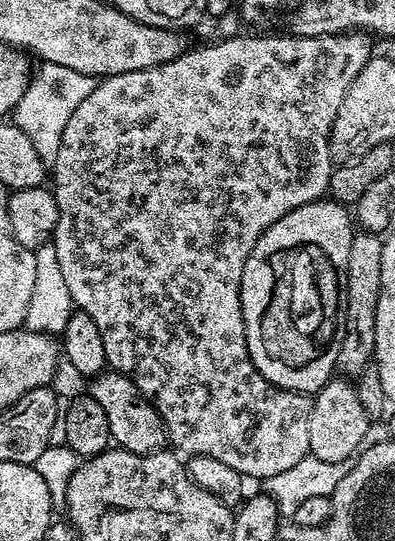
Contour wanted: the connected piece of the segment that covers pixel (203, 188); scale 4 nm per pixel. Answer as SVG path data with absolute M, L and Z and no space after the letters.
M347 32L345 34L321 34L320 36L312 36L311 38L300 38L297 36L287 36L288 38L226 38L223 42L214 42L211 46L198 46L187 49L185 54L176 56L176 60L168 60L159 66L152 68L144 68L136 72L124 72L123 74L112 74L109 78L101 79L95 85L94 91L90 93L82 103L80 108L76 108L72 112L72 120L68 124L68 128L64 128L64 136L60 140L60 152L56 152L56 160L52 163L52 189L54 199L58 205L58 223L54 229L54 237L52 244L56 248L56 256L60 260L60 269L64 275L65 282L68 283L68 292L72 292L72 300L75 307L79 311L87 313L92 318L93 323L100 330L100 337L104 342L104 354L106 356L106 366L111 370L117 370L118 373L128 376L132 380L132 384L136 384L136 388L140 388L140 392L150 403L156 408L156 412L164 420L166 432L169 441L183 455L193 456L212 456L212 460L220 460L220 464L228 464L228 468L236 468L236 472L240 472L247 479L259 478L265 480L277 473L285 472L288 468L292 468L294 464L304 460L310 454L309 446L309 414L311 408L311 399L305 394L294 394L291 390L285 390L279 386L273 386L268 380L264 380L264 376L260 376L260 372L252 364L250 359L250 349L248 348L248 340L246 339L246 329L244 328L244 316L242 315L242 305L240 304L240 280L244 272L244 264L248 260L248 256L252 252L250 242L256 244L256 240L260 240L260 236L264 236L264 232L268 232L268 228L272 228L272 224L276 224L276 220L280 220L284 216L288 216L288 212L292 212L296 208L300 208L309 202L317 202L330 189L330 176L335 167L335 162L330 155L330 133L332 132L332 124L336 120L336 112L340 112L340 106L344 100L348 88L352 84L352 80L356 80L356 76L362 69L366 67L367 60L372 57L370 50L371 39L362 32Z

